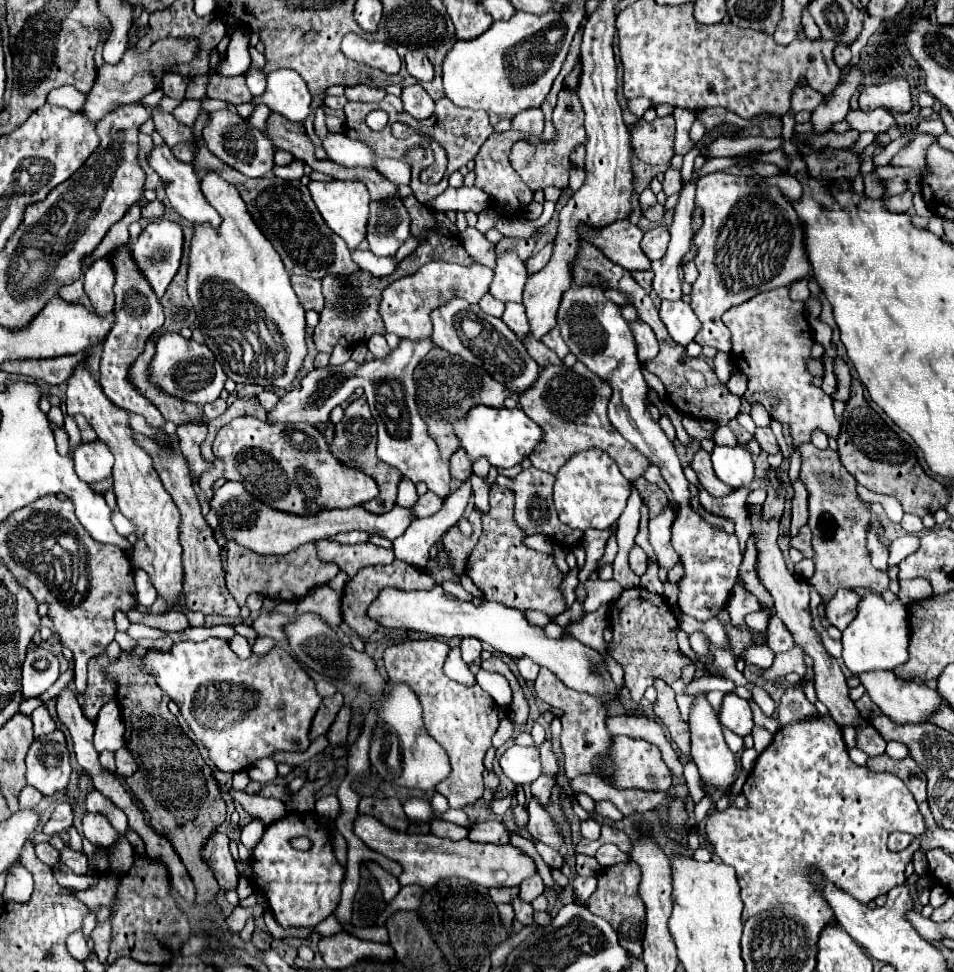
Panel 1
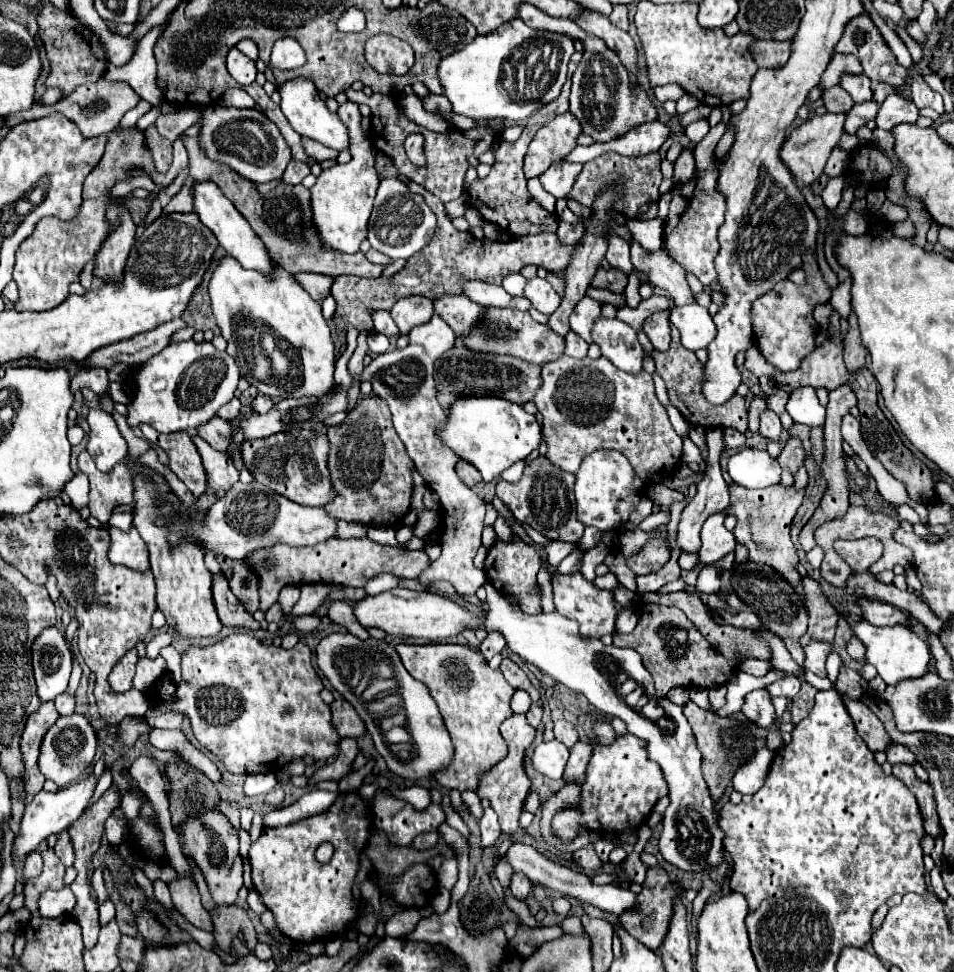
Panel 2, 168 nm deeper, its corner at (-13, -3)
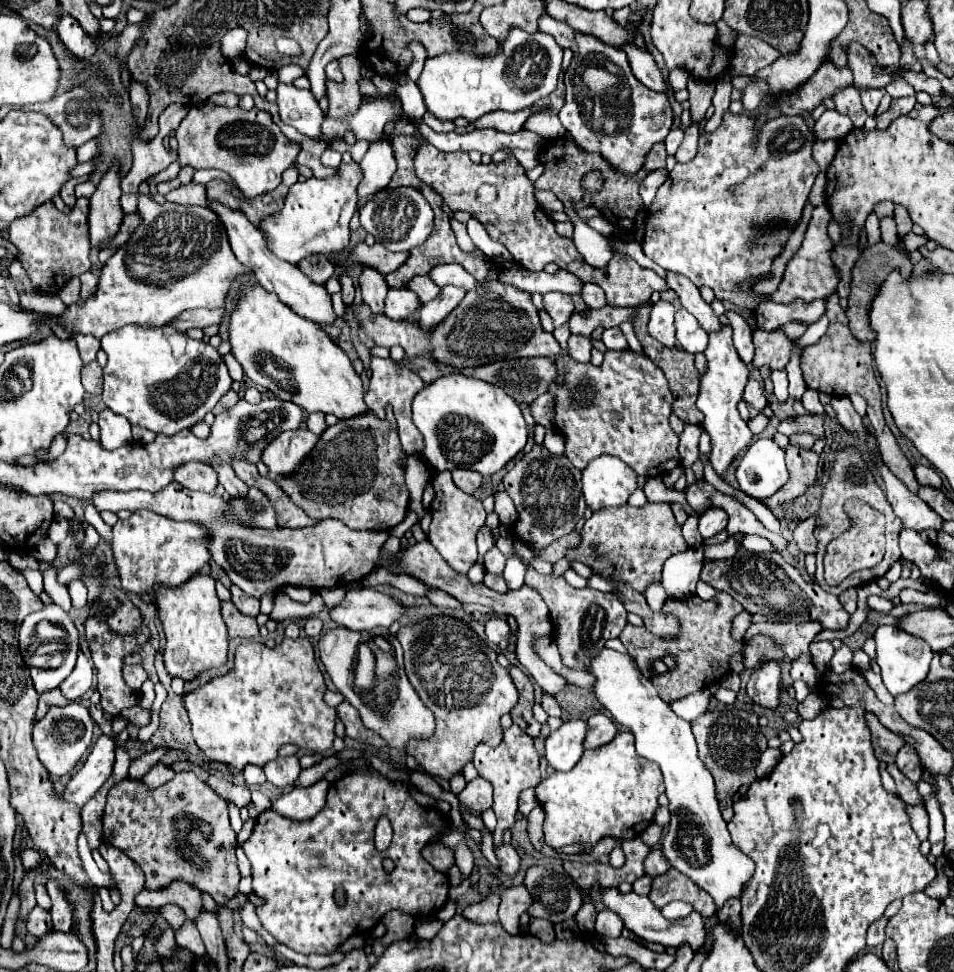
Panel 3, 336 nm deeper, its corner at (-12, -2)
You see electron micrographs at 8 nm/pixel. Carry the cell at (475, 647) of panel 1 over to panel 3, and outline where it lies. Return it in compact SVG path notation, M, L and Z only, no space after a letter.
M492 617L486 623L486 637L490 643L502 643L508 633L510 633L510 625L504 617Z

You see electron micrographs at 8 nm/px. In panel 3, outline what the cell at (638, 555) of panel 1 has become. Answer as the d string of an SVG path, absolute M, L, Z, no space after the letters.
M626 503L616 509L600 509L584 523L580 533L582 541L576 549L566 551L566 559L580 561L596 575L610 579L616 593L622 581L644 595L648 585L662 581L664 561L674 553L690 549L680 529L682 527L676 523L668 503L648 503L644 507L630 507Z

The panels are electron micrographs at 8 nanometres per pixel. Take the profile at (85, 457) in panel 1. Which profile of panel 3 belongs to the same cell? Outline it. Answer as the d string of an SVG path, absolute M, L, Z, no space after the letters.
M104 409L98 419L100 425L100 443L104 443L104 449L118 449L122 445L132 443L130 433L130 421L110 409Z

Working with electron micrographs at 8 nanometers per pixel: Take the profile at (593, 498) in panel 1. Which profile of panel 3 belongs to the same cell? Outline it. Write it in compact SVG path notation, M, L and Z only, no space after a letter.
M598 457L582 471L582 491L592 511L618 507L636 491L636 473L616 457Z

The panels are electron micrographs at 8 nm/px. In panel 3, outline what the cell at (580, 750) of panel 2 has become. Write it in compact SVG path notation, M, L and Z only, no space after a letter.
M594 713L588 719L588 741L584 747L594 749L594 747L600 747L604 743L610 743L616 733L618 733L616 723L610 717L606 717L604 713Z

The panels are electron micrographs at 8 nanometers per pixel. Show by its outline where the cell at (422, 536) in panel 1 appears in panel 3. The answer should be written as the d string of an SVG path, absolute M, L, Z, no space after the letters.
M450 373L424 385L412 401L412 421L424 437L422 461L436 473L454 467L494 475L514 459L528 441L528 425L518 403L502 387L476 377Z

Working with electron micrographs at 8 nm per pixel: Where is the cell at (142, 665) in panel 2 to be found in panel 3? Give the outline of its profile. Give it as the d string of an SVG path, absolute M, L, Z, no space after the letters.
M192 577L192 581L180 589L160 589L156 605L166 633L166 645L162 651L164 665L172 677L192 681L206 669L226 665L228 631L220 615L220 599L216 597L212 577Z

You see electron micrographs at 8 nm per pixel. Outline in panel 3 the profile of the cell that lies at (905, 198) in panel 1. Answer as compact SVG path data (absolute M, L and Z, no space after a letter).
M892 217L888 219L882 219L880 221L880 227L882 227L882 243L886 245L894 245L894 241L898 241L898 231L896 231L896 221Z

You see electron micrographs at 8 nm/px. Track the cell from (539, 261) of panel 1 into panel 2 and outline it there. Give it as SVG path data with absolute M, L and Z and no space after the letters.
M559 222L559 228L557 228L557 238L561 244L565 246L571 246L575 244L583 234L583 224L581 222L575 222L575 224L567 224L567 222Z

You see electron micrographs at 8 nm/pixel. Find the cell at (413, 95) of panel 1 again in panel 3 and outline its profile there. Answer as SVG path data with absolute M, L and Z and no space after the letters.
M528 107L528 109L514 111L514 113L510 113L510 111L492 111L484 117L480 117L478 121L474 121L474 125L476 125L476 129L492 127L492 129L498 129L498 131L504 131L504 133L516 133L516 131L522 129L524 121L536 111L540 111L540 107Z

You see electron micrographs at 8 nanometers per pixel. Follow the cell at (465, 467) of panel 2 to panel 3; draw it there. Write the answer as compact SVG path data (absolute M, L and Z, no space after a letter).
M454 469L454 471L452 471L452 479L454 479L454 483L456 483L464 493L474 493L474 491L480 487L480 483L482 483L480 473L468 471L468 469Z

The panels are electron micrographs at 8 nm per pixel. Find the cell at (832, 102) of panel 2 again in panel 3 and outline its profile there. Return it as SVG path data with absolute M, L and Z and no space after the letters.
M846 87L846 89L838 91L836 97L834 97L834 103L836 103L836 111L838 113L848 115L854 121L854 127L864 127L864 121L868 119L868 113L862 107L858 89Z

